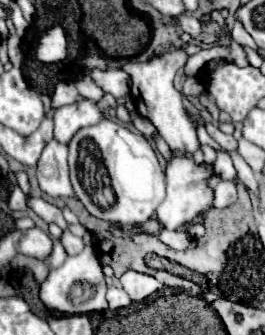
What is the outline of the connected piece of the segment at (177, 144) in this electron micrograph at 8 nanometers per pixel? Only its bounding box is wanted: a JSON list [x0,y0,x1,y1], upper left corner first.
[124,49,200,155]

